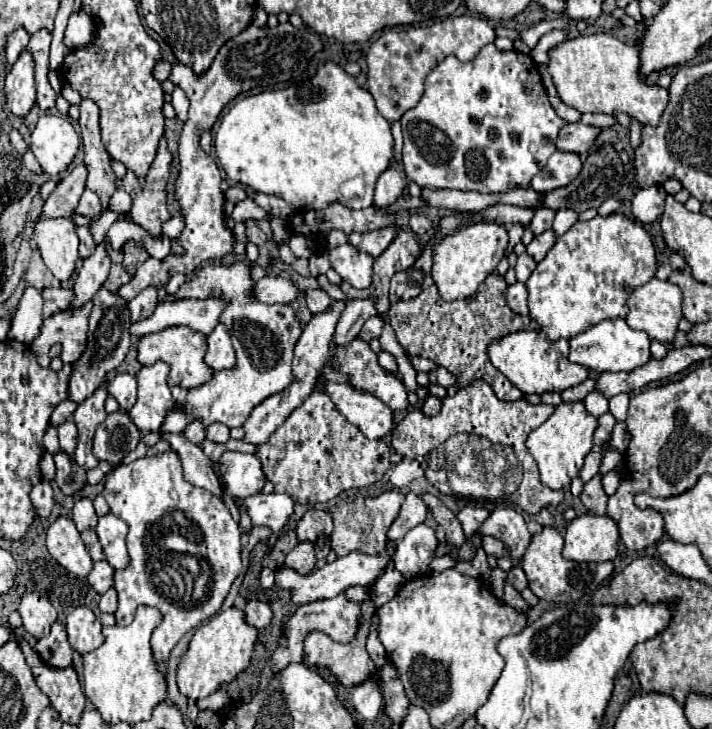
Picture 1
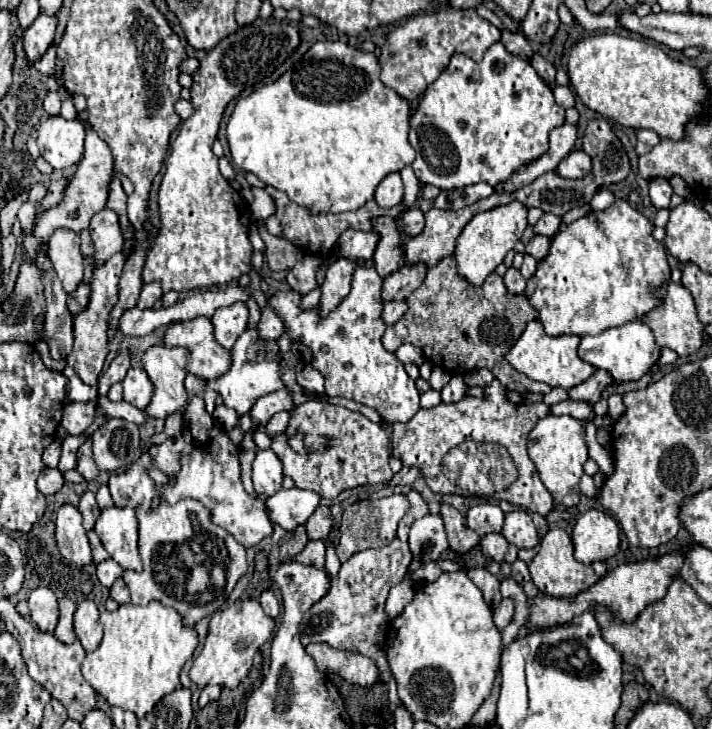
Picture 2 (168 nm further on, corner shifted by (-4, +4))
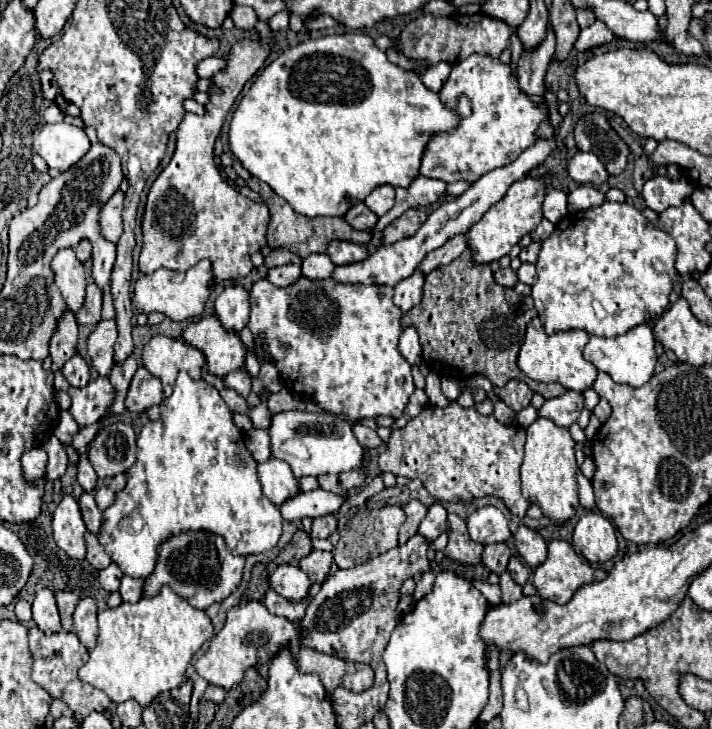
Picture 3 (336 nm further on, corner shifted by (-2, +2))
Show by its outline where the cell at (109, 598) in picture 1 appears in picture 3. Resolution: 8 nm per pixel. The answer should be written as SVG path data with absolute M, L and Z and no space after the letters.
M123 576L119 592L121 592L121 596L123 596L125 602L137 602L137 600L143 598L143 586L145 586L143 578L135 580L131 576Z

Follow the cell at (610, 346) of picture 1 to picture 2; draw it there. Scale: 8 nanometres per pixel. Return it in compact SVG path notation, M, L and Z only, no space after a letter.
M633 320L617 328L607 328L601 334L595 336L583 336L579 344L579 358L589 362L595 368L607 370L615 380L619 382L631 382L639 380L649 372L649 368L657 362L661 348L655 342L655 336L651 334L649 326L643 326L643 322Z

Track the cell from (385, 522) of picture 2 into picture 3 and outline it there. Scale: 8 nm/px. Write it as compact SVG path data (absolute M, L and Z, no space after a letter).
M383 506L379 510L359 510L339 530L341 538L333 550L335 564L339 568L353 568L353 566L359 566L379 554L385 554L389 548L395 548L397 546L397 532L403 522L405 522L405 514L399 506Z

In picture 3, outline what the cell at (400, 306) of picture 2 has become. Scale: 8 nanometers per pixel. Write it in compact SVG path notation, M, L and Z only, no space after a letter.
M415 270L409 278L401 280L395 286L395 296L393 302L403 310L409 312L413 306L417 306L423 298L423 284L425 284L425 274L421 270Z

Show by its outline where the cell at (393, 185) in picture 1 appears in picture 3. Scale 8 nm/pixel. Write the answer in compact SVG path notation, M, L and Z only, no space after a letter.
M385 184L385 186L379 186L375 188L367 198L365 198L365 204L371 212L375 212L377 216L383 216L385 212L389 212L395 204L395 188Z

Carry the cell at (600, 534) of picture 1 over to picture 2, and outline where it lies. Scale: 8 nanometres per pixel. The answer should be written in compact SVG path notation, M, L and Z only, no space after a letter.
M587 510L573 528L575 558L583 564L607 560L619 552L619 526L601 510Z

